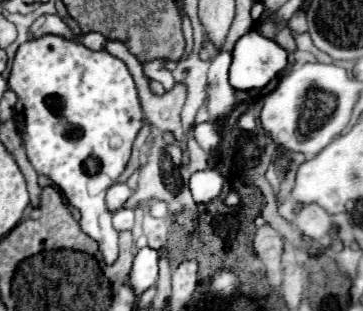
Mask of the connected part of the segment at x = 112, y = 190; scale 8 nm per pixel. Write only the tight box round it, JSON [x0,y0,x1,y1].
[107,185,131,211]

